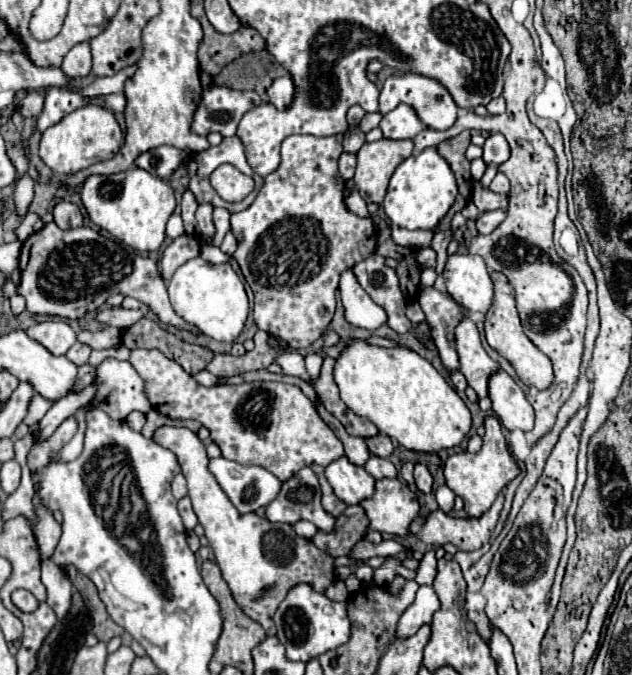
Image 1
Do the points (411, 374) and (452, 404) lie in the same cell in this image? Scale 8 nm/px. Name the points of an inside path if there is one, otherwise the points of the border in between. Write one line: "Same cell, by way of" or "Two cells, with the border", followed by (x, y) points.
Same cell, by way of (432, 388)

